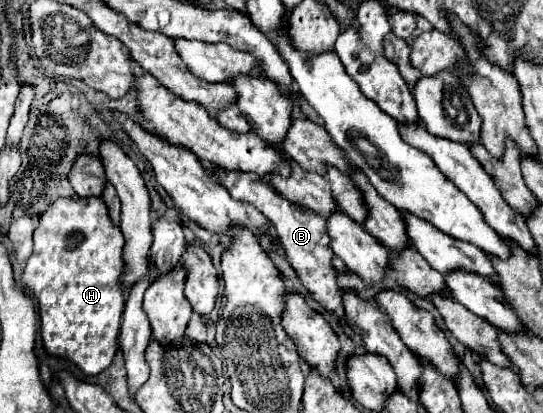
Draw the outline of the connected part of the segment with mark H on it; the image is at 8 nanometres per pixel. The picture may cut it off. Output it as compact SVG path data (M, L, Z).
M63 198L41 216L33 234L33 254L23 270L23 286L39 302L41 338L47 354L69 360L83 374L97 376L113 360L125 298L119 290L123 272L123 234L111 224L101 198Z

